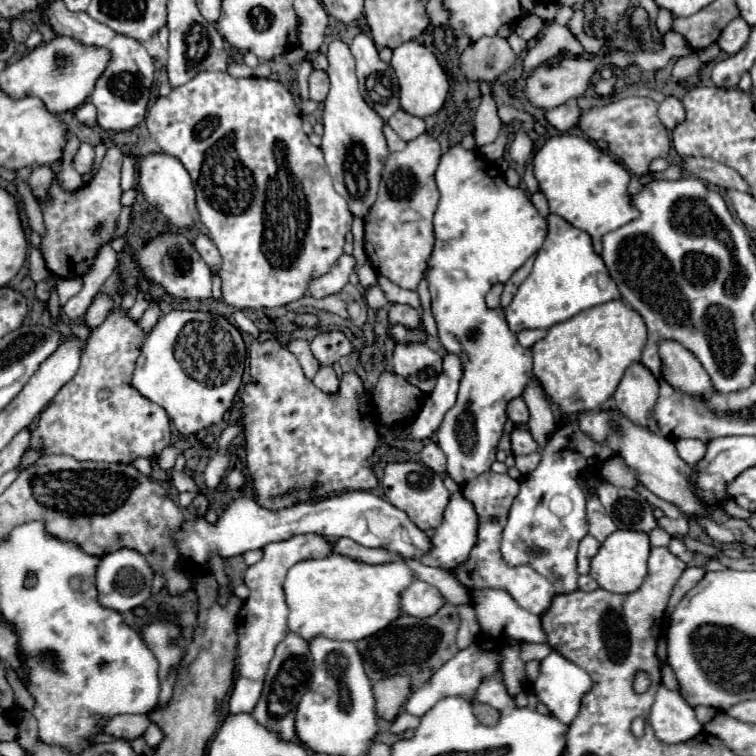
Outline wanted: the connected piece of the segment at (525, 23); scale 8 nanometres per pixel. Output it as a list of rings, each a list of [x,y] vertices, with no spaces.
[[[526,15],[526,17],[522,17],[522,19],[518,21],[516,33],[518,33],[524,41],[532,41],[532,39],[536,39],[536,37],[542,33],[544,25],[546,25],[544,19],[540,19],[538,15]]]

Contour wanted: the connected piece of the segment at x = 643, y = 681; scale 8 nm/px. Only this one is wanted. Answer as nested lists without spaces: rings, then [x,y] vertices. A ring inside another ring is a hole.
[[[636,671],[632,687],[634,687],[636,693],[644,693],[644,691],[648,691],[648,687],[650,687],[650,675],[648,675],[646,671]]]

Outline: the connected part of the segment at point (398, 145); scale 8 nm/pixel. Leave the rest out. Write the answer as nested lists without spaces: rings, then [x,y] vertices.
[[[388,125],[384,127],[384,135],[386,135],[386,141],[388,141],[388,149],[390,149],[390,151],[400,151],[400,149],[404,149],[406,143],[404,143]]]

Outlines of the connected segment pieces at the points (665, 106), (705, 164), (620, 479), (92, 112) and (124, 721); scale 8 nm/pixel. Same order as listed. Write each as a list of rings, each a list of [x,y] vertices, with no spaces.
[[[666,97],[658,107],[658,117],[666,129],[674,129],[684,121],[684,107],[676,97]]]
[[[682,157],[682,169],[710,185],[716,185],[720,189],[738,189],[738,191],[748,191],[746,183],[740,179],[740,175],[722,165],[722,163],[716,163],[708,157]]]
[[[610,457],[608,461],[602,463],[602,479],[616,485],[616,487],[626,487],[626,489],[634,489],[636,485],[640,485],[636,473],[632,473],[632,469],[628,469],[628,465],[624,465],[624,461],[620,461],[620,457]]]
[[[88,101],[88,103],[84,103],[76,109],[76,117],[78,117],[80,123],[84,123],[88,127],[94,127],[96,125],[96,107]]]
[[[116,715],[104,723],[104,733],[122,737],[122,739],[136,739],[140,737],[150,723],[148,715]]]

